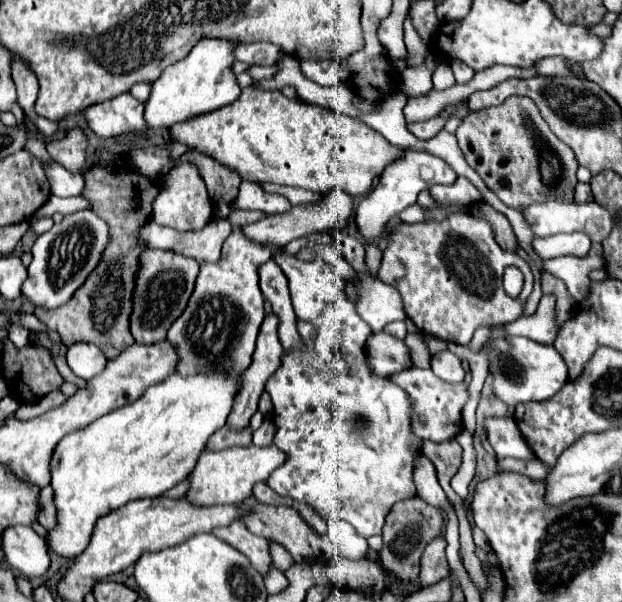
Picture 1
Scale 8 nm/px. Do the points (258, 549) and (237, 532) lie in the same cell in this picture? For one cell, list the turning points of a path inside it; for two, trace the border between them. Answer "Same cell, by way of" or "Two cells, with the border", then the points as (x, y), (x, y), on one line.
Same cell, by way of (250, 539)

